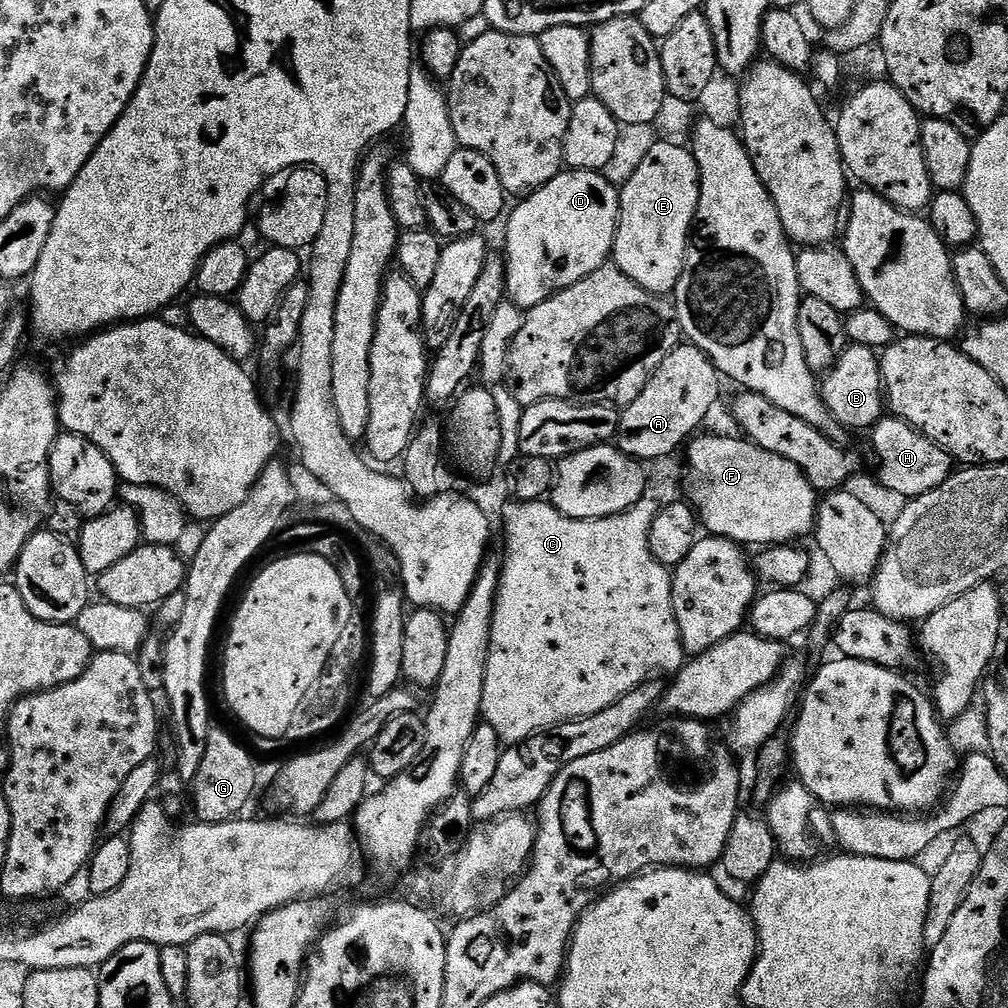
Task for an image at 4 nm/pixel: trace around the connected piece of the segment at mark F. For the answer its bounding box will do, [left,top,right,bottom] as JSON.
[682,435,818,546]

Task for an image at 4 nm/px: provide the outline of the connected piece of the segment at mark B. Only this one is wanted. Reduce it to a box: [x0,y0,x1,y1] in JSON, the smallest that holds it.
[819,343,886,430]

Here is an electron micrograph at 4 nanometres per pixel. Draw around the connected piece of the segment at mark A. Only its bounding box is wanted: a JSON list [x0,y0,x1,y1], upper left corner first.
[620,342,720,462]

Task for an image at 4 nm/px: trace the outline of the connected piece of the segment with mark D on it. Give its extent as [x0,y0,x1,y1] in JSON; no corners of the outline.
[502,170,620,310]

